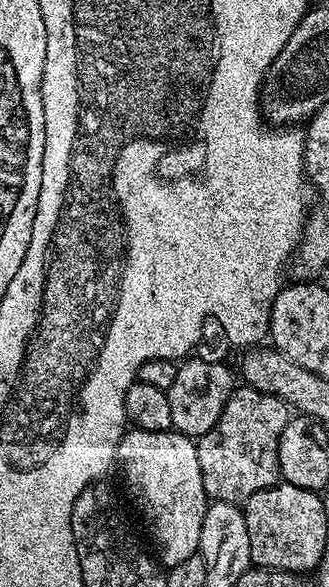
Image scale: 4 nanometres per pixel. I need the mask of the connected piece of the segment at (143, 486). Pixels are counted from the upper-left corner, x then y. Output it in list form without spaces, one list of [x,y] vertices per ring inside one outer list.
[[[173,429],[169,431],[127,430],[118,442],[117,470],[122,470],[122,479],[130,490],[132,498],[138,502],[146,523],[150,526],[150,535],[158,546],[157,558],[163,568],[180,565],[187,557],[199,554],[200,529],[204,525],[204,513],[208,506],[208,496],[204,481],[200,477],[200,457],[198,445],[193,438],[182,435]]]

